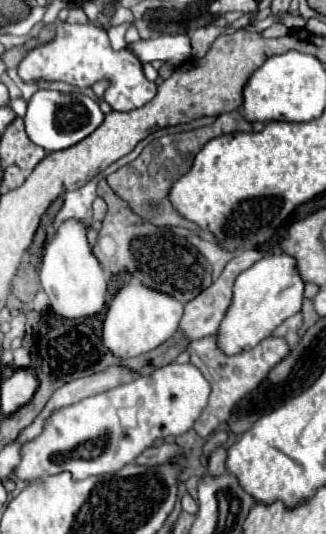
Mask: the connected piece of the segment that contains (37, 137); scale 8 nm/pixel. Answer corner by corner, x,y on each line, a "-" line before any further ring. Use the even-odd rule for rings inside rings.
38,90
30,100
28,100
28,110
24,116
24,126
26,126
26,134
28,138
48,150
48,152
56,152
56,150
64,150
70,148
74,144
78,144
80,140
84,140
86,136
90,136
104,120
104,114
98,106
98,102
90,100
88,96
80,94
80,92
56,92
56,90

